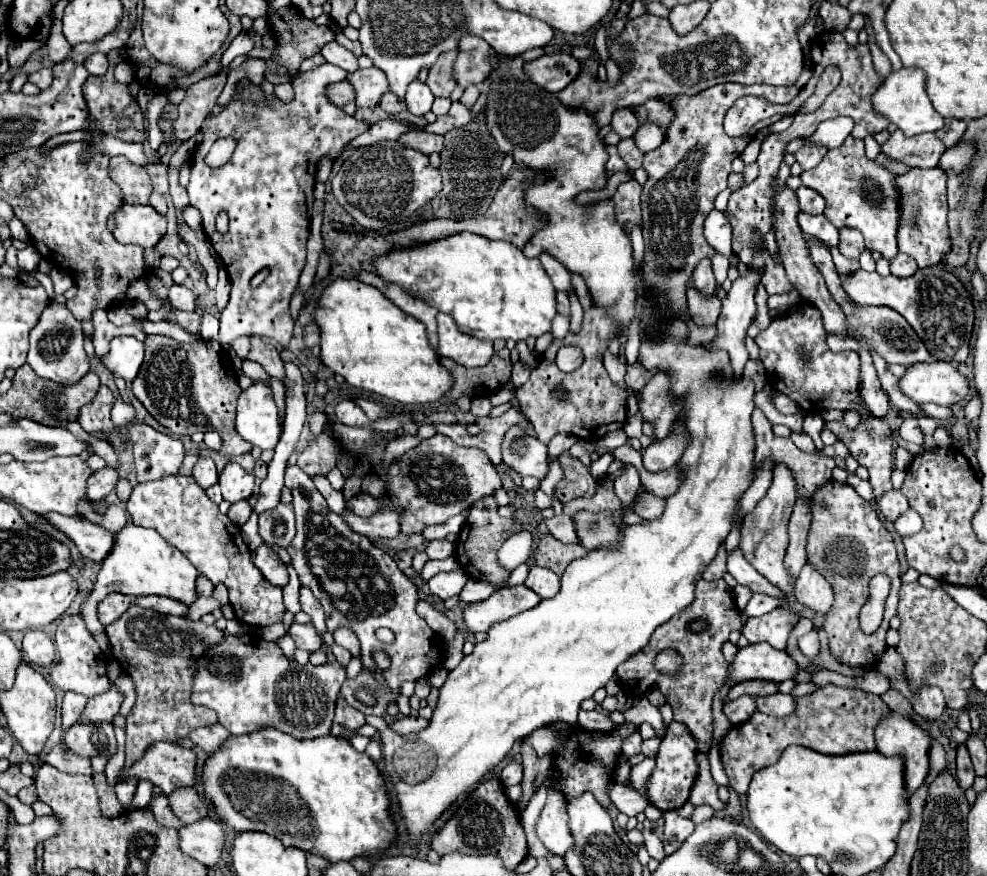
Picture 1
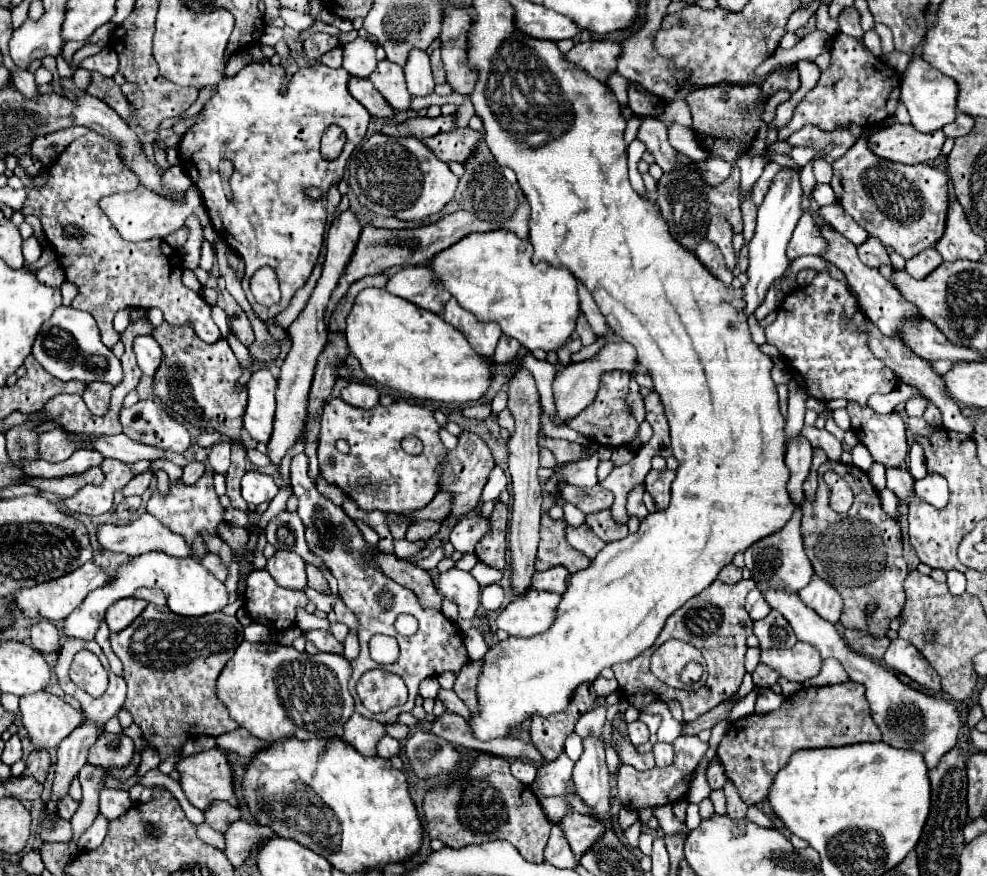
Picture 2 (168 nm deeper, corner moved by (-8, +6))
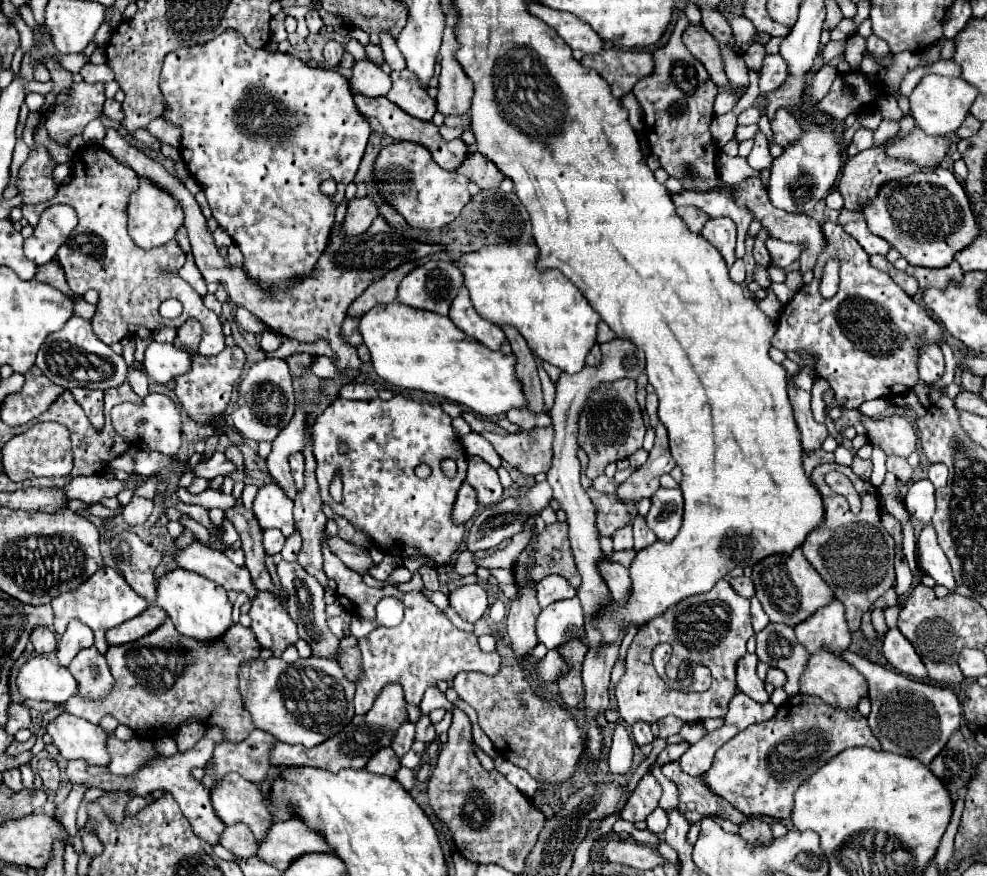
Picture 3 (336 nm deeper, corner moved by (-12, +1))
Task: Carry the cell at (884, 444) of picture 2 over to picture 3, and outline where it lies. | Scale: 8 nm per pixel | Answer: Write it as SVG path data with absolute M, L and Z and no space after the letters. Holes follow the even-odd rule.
M860 414L860 420L868 432L866 436L870 438L870 444L880 446L886 452L886 456L908 458L916 450L916 432L908 418L892 414L874 420Z

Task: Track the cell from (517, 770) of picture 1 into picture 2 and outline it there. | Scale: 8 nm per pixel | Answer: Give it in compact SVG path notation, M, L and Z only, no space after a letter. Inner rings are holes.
M512 761L510 773L524 785L530 785L536 779L536 767L532 763L526 763L526 761Z

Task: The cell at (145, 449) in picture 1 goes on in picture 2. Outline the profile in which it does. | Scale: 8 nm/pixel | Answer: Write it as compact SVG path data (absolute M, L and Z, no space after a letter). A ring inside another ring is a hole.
M142 399L132 407L122 407L120 423L124 435L134 441L158 445L172 453L184 453L190 447L190 433L186 427L152 399Z

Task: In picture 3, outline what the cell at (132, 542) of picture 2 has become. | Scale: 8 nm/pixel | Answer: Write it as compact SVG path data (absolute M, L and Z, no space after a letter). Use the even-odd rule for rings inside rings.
M200 540L186 546L186 550L178 550L174 546L172 558L180 568L198 572L200 576L204 576L208 580L214 580L216 584L220 584L226 590L246 592L250 596L250 600L256 596L256 588L250 580L248 570L244 566L232 564L224 556L224 552L212 550L212 548L204 546Z

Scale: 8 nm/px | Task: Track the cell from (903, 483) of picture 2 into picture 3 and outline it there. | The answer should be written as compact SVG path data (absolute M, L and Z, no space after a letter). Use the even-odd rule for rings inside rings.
M888 458L888 472L894 472L896 474L896 478L904 484L904 482L908 482L910 478L912 478L912 468L910 468L910 464L906 462L906 458Z

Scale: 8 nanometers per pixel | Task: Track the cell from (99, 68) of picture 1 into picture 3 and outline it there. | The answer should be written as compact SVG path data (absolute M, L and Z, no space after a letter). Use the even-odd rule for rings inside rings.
M88 62L80 70L80 74L82 74L84 82L110 82L110 80L114 80L114 72L106 64L92 64L92 62Z

